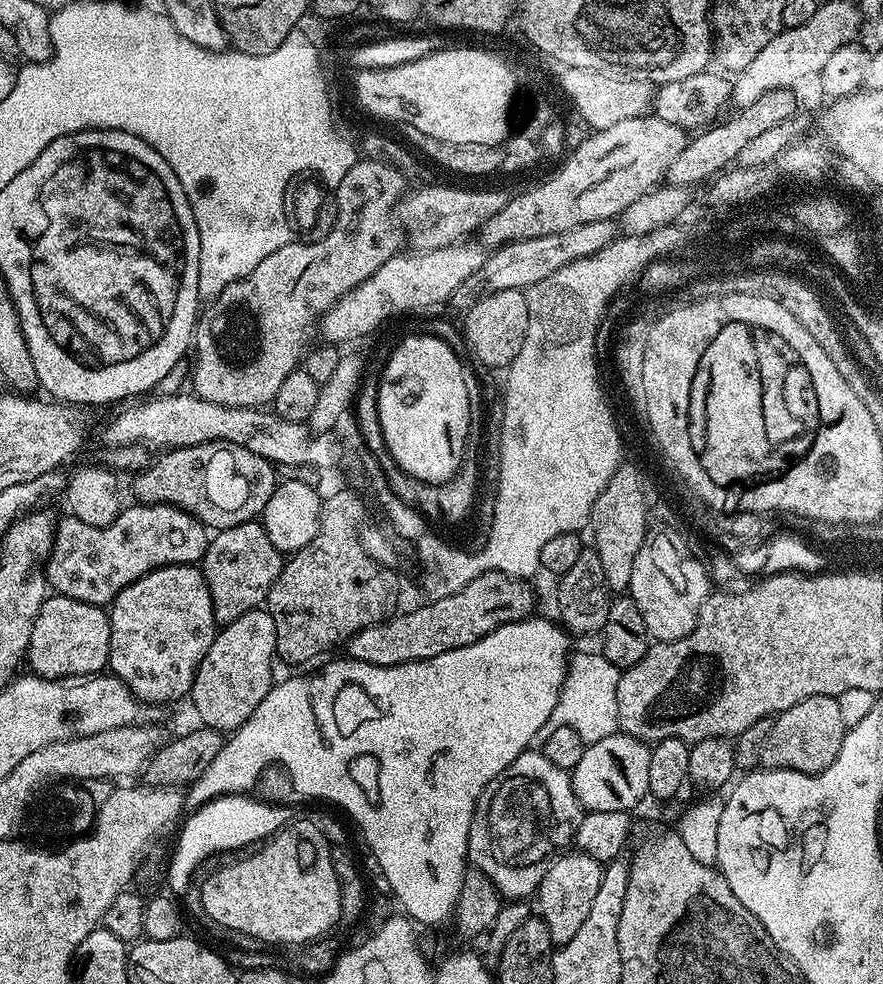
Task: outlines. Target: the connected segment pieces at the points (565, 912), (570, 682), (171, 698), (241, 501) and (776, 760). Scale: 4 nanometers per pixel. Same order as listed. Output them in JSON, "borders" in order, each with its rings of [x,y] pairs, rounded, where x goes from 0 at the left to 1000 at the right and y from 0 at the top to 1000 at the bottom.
{"borders":[[[[643,864],[631,869],[607,903],[606,918],[612,918],[609,930],[618,937],[623,945],[626,960],[646,957],[665,932],[668,920],[673,918],[673,909],[677,909],[677,896],[682,896],[684,879],[678,878],[668,868],[656,864]]],[[[655,663],[647,666],[643,683],[639,689],[638,699],[633,703],[632,715],[619,732],[619,736],[606,747],[604,755],[615,757],[624,743],[634,738],[652,742],[661,756],[668,757],[691,749],[701,741],[699,730],[699,697],[703,680],[685,669],[682,663]]],[[[194,573],[174,578],[128,608],[122,622],[125,632],[125,665],[122,679],[147,700],[154,710],[168,715],[189,715],[206,710],[217,702],[224,677],[242,652],[247,635],[242,629],[242,616],[231,582],[221,573]]],[[[233,449],[197,455],[148,485],[149,505],[156,512],[191,512],[211,518],[237,539],[289,529],[298,521],[315,491],[314,473],[265,449]]],[[[946,707],[913,709],[874,732],[872,747],[863,758],[862,777],[865,780],[889,780],[923,789],[925,785],[935,783],[935,778],[940,778],[940,774],[945,774],[949,768],[949,762],[954,762],[957,743]]]]}

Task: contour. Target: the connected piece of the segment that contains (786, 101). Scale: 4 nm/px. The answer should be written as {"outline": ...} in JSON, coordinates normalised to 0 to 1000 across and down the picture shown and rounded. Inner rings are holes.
{"outline":[[[896,89],[867,91],[867,96],[863,96],[863,100],[858,100],[858,104],[830,113],[831,116],[826,122],[820,122],[817,126],[807,125],[805,128],[789,133],[780,141],[772,157],[766,158],[763,165],[759,165],[754,180],[755,186],[761,189],[777,190],[789,189],[788,187],[793,186],[796,188],[806,183],[834,163],[839,151],[848,143],[853,143],[858,136],[875,131],[877,128],[881,128],[882,125],[900,117],[904,113],[901,96]]]}

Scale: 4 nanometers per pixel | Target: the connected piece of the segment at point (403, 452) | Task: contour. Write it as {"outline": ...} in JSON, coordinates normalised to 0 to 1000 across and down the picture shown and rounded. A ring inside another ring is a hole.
{"outline":[[[490,339],[490,341],[462,341],[441,360],[439,367],[437,365],[434,367],[430,380],[428,421],[433,425],[433,441],[437,445],[437,453],[446,465],[446,470],[451,470],[451,474],[455,478],[460,478],[460,482],[464,482],[478,490],[487,490],[488,492],[503,492],[520,478],[521,471],[524,468],[525,454],[528,453],[529,431],[532,429],[531,405],[527,389],[523,388],[523,380],[528,377],[528,370],[524,370],[516,363],[516,358],[511,353],[515,354],[506,345],[499,343],[494,339]]]}

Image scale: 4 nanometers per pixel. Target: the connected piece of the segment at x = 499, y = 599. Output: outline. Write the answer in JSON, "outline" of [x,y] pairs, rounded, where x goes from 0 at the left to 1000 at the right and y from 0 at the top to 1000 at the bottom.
{"outline":[[[547,581],[523,600],[512,606],[490,609],[489,614],[476,616],[462,622],[454,621],[433,633],[412,637],[392,652],[393,666],[403,672],[420,676],[442,677],[462,672],[486,671],[505,661],[519,661],[519,657],[532,657],[564,636],[583,630],[596,630],[604,625],[607,606],[597,588],[574,585],[567,581]]]}

